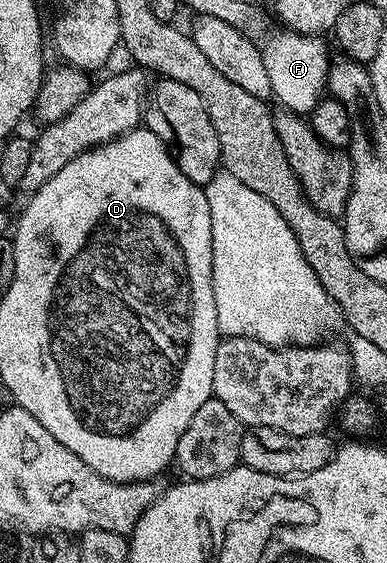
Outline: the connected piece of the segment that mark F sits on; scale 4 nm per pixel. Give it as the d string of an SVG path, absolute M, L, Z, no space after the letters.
M279 28L276 34L261 42L263 63L269 72L269 84L274 101L279 101L284 111L300 116L310 115L327 90L327 71L333 61L327 55L322 37L314 34L298 34L296 30Z

